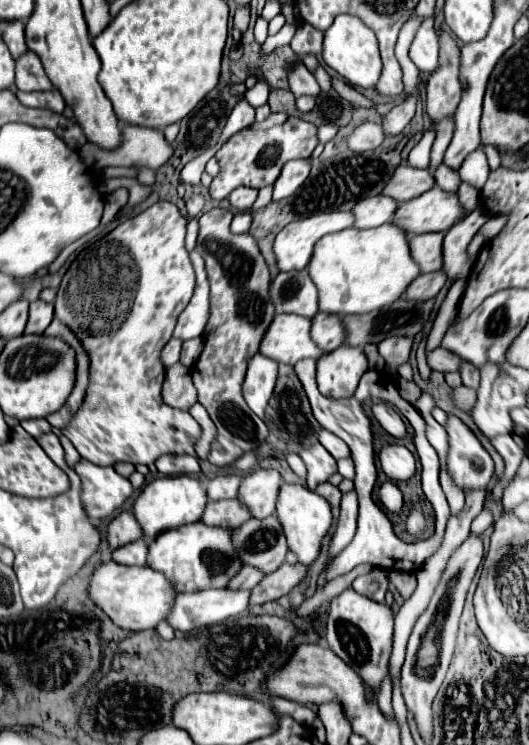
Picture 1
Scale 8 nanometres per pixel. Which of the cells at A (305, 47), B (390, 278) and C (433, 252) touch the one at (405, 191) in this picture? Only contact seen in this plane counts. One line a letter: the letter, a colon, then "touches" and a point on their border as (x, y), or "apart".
A: apart
B: apart
C: apart

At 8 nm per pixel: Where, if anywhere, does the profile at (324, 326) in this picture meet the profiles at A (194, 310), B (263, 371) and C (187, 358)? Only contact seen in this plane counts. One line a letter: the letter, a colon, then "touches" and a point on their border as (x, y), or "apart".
A: apart
B: apart
C: apart

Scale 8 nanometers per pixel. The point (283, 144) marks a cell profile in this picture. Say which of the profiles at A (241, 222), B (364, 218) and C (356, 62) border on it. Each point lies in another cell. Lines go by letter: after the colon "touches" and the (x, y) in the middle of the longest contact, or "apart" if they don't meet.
A: apart
B: apart
C: apart

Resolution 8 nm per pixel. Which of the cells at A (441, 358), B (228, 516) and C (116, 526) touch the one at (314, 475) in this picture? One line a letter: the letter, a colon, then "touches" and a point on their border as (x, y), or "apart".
A: apart
B: apart
C: apart

